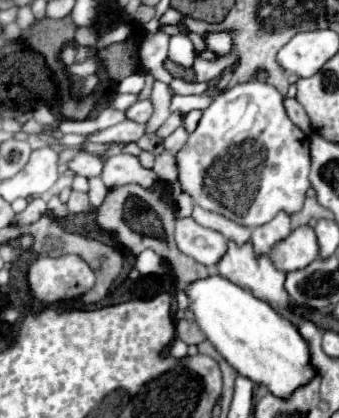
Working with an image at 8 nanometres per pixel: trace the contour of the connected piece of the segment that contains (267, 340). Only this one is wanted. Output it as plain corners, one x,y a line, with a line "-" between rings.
221,276
197,280
183,290
191,298
193,316
203,334
241,376
265,386
273,396
287,400
317,374
317,368
313,368
311,362
309,344
299,334
299,328
271,304
257,300
249,290
239,288

